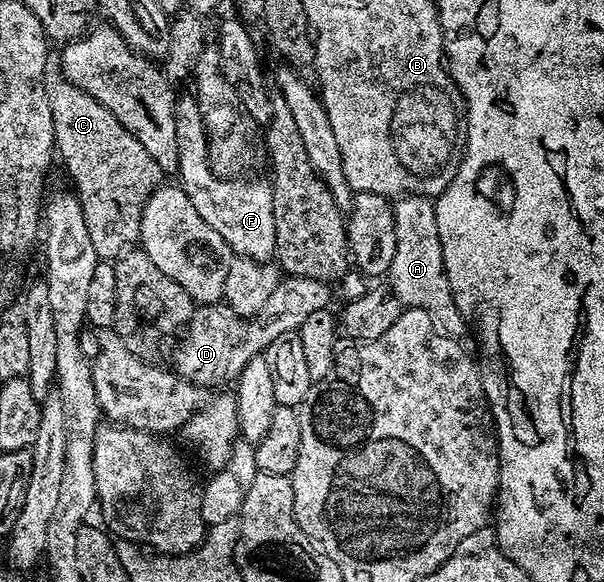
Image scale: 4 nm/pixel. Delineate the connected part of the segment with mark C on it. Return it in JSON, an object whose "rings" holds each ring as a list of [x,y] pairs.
{"rings":[[[49,52],[46,59],[44,90],[50,103],[50,115],[54,119],[55,152],[59,160],[60,157],[64,160],[64,165],[76,184],[74,193],[82,203],[86,215],[86,228],[90,230],[90,240],[94,242],[96,256],[100,259],[119,258],[139,242],[144,204],[162,181],[158,163],[150,155],[150,151],[146,151],[146,147],[138,143],[135,135],[126,131],[126,127],[122,127],[118,119],[114,119],[114,115],[106,106],[72,84],[72,80],[64,74],[64,62],[59,52]]]}

